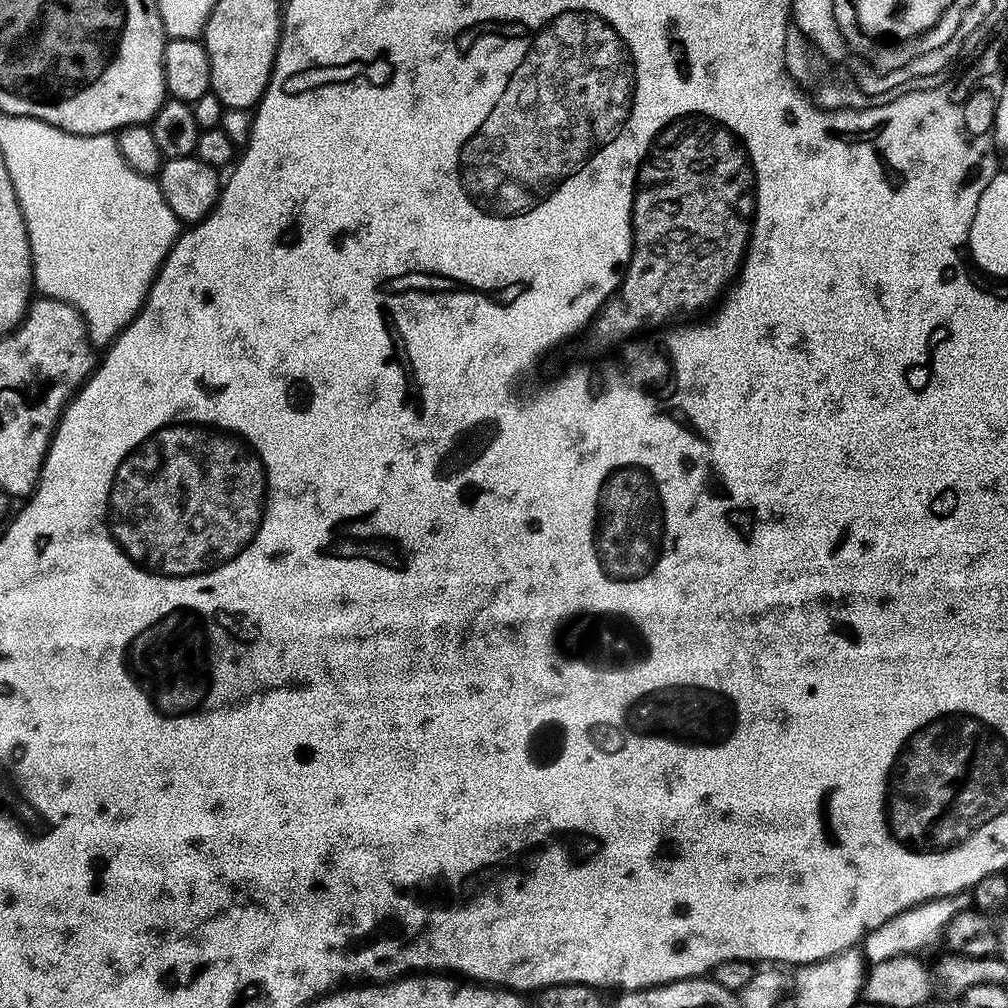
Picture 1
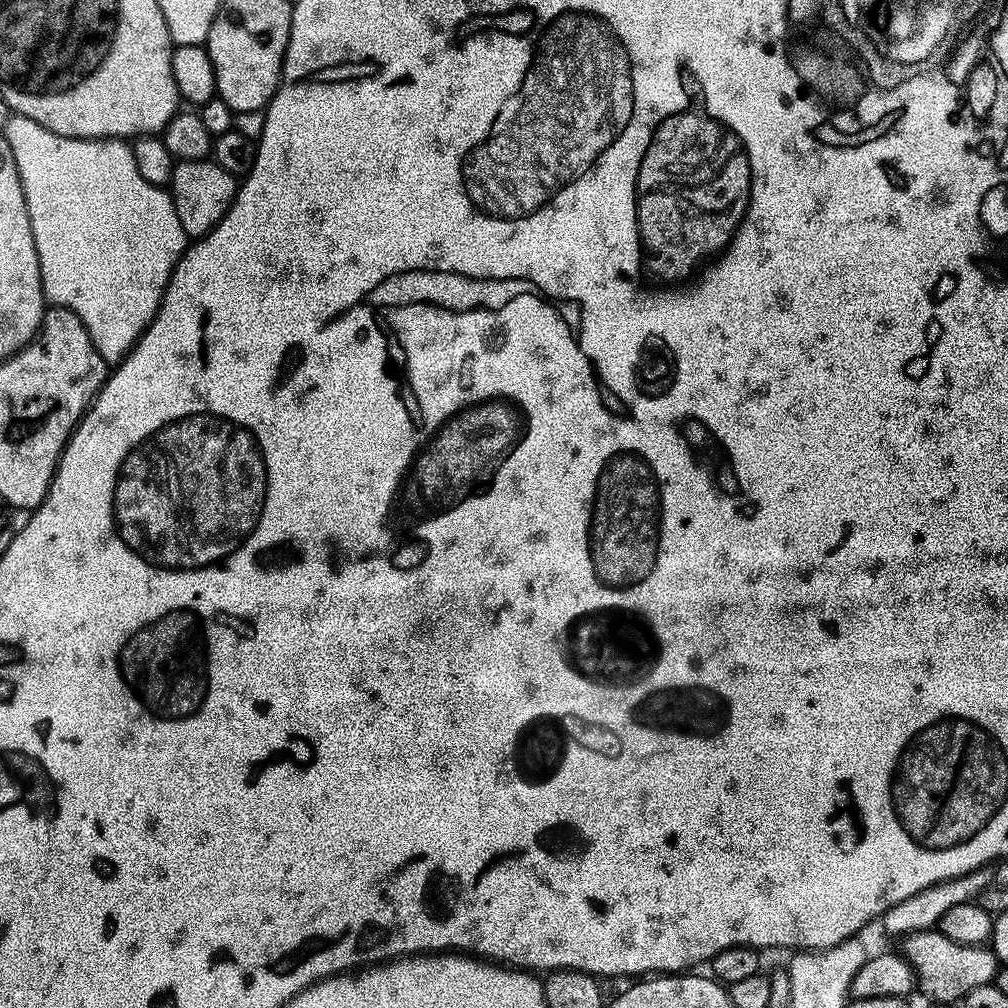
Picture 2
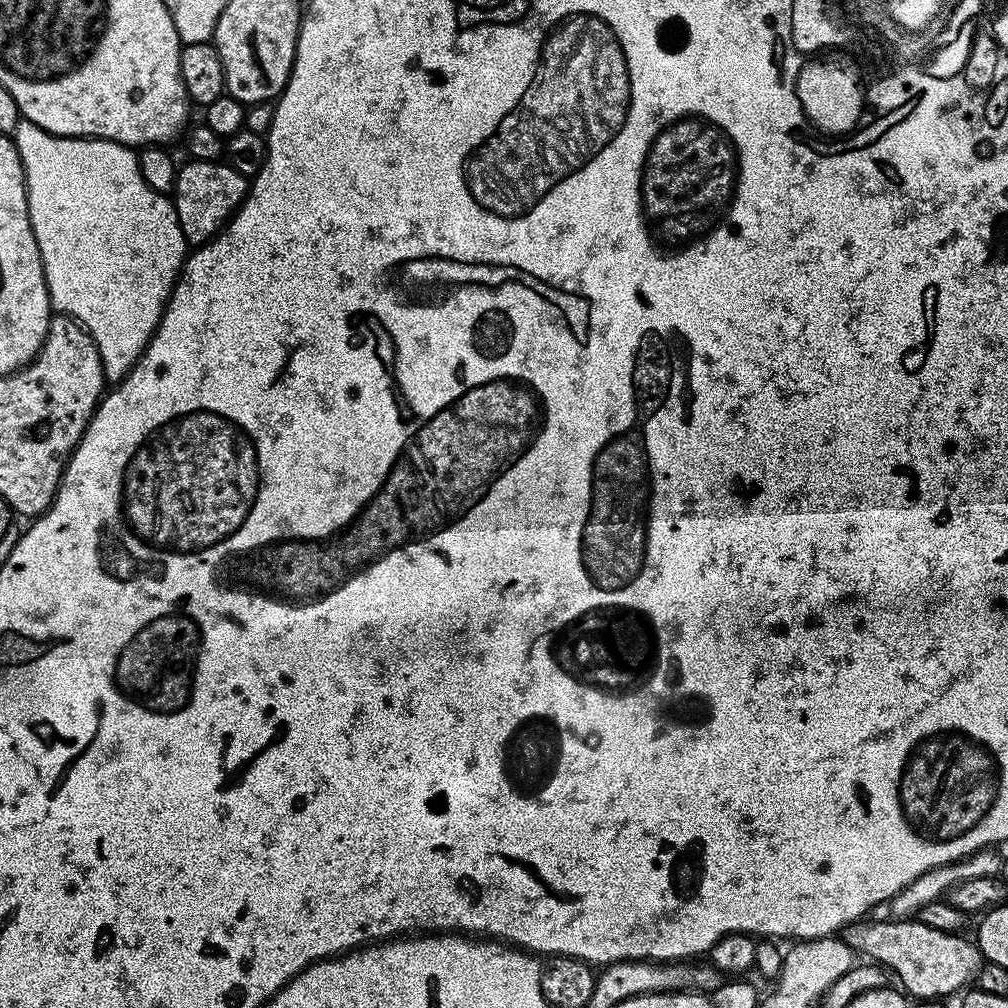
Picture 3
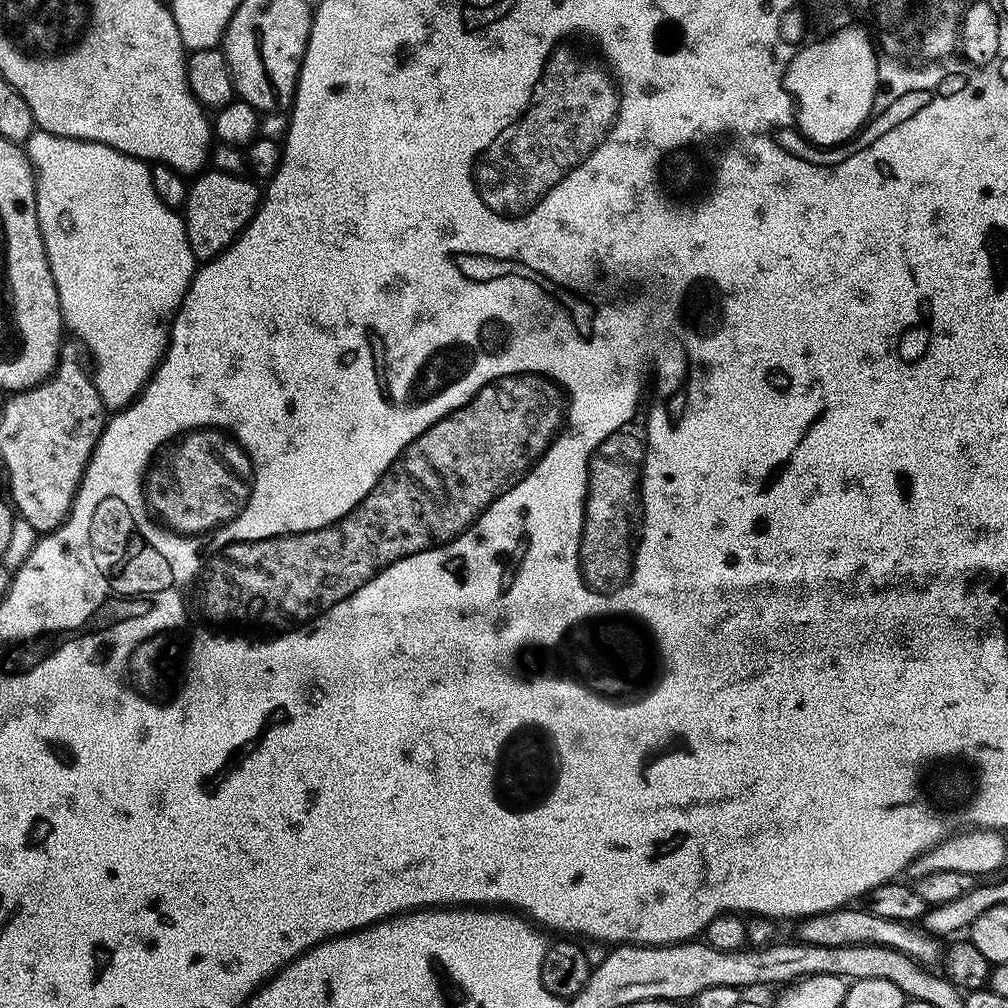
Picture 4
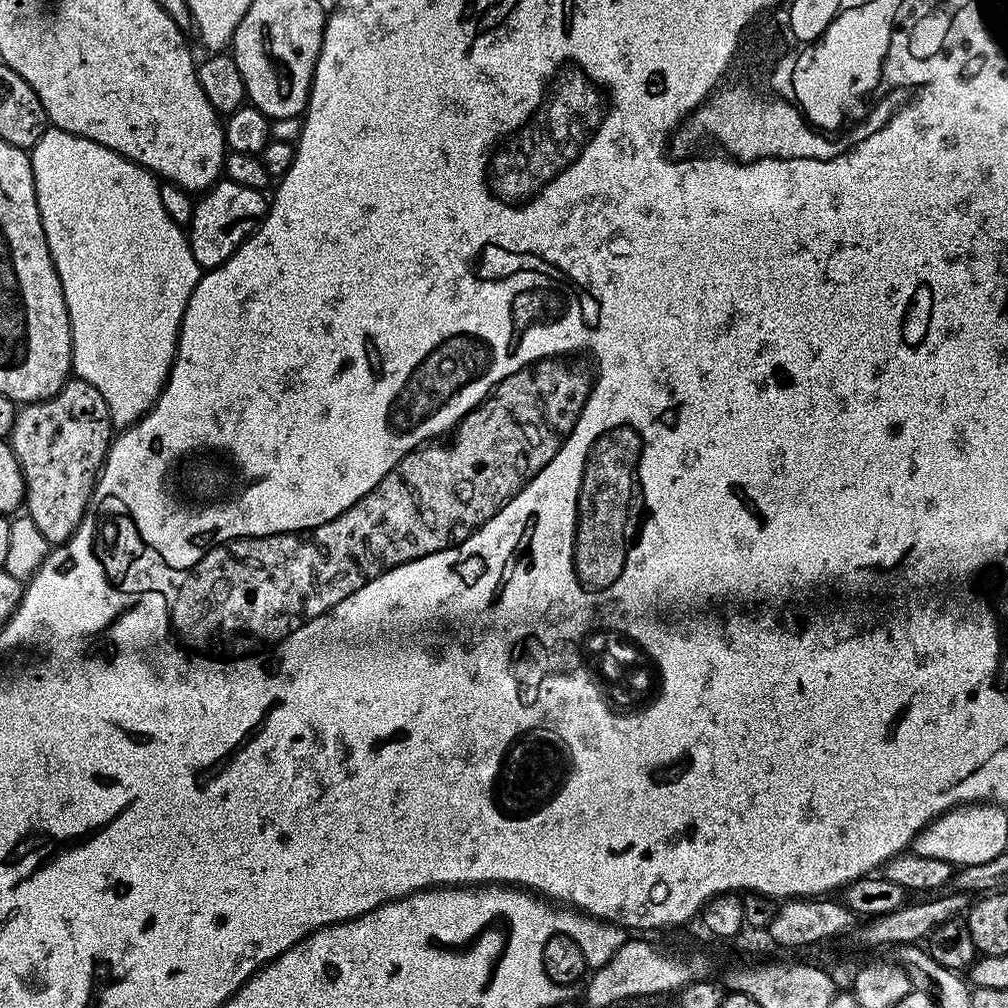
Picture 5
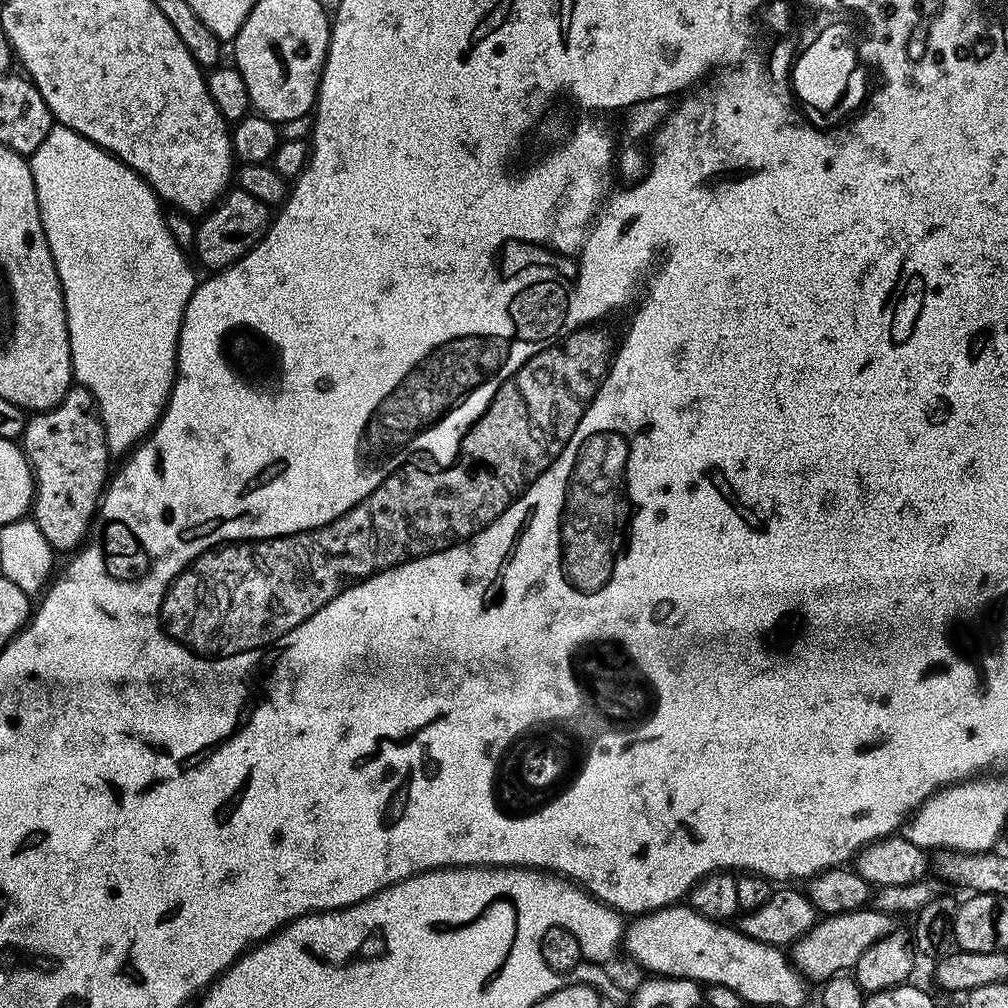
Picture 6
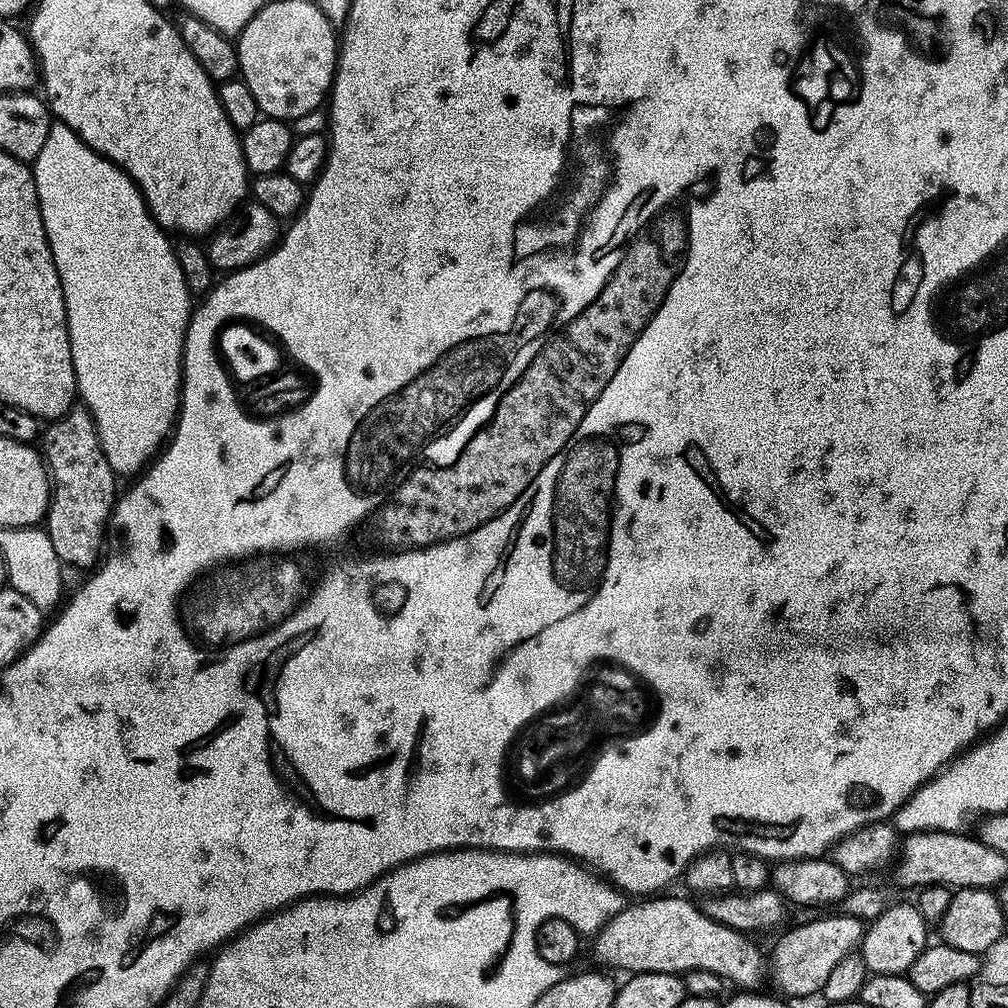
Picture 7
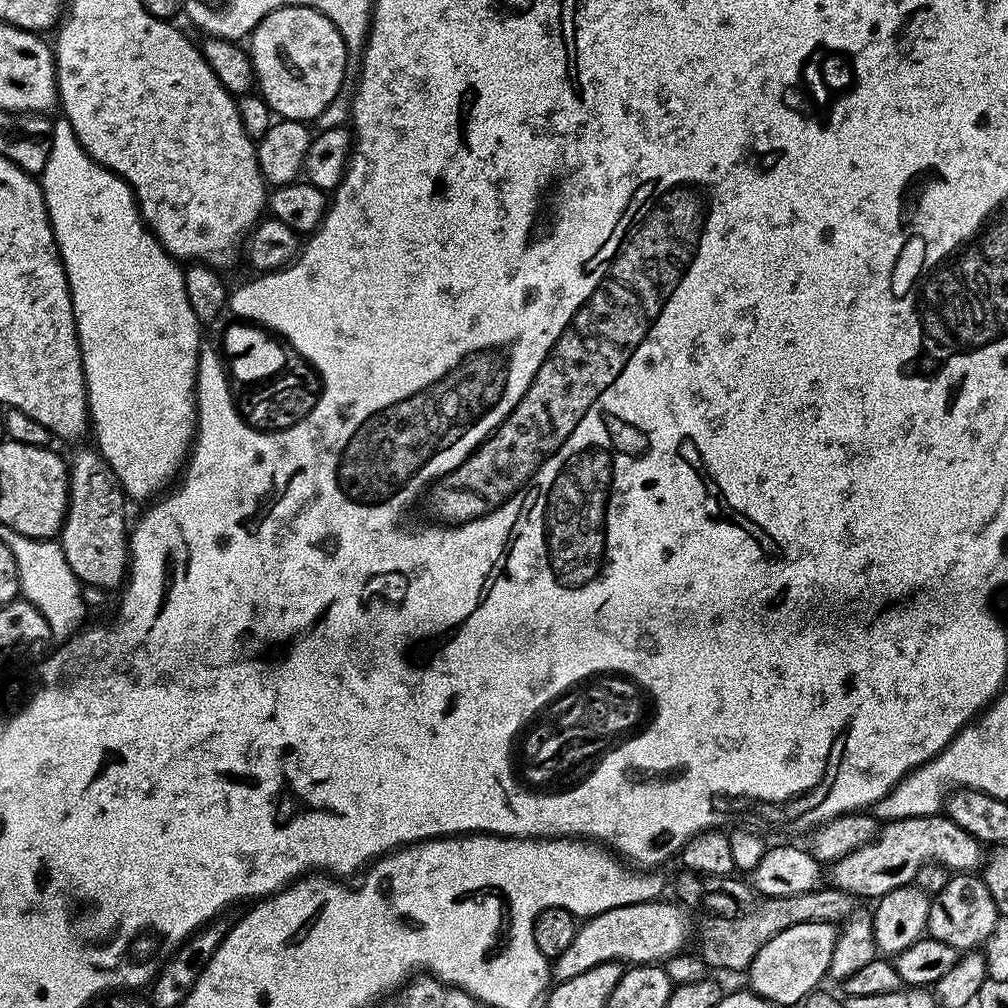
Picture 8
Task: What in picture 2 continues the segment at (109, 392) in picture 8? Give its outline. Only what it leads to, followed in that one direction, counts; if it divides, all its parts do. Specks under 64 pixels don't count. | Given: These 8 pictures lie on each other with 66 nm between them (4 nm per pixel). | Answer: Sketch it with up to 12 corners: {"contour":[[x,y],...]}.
{"contour":[[9,115],[49,305],[109,366],[190,237],[120,138]]}

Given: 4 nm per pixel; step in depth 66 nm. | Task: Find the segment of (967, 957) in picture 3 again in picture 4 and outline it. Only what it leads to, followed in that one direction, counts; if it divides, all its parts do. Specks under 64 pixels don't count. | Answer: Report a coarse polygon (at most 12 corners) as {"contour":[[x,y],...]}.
{"contour":[[845,906],[795,925],[799,943],[877,944],[923,966],[942,944],[923,927]]}

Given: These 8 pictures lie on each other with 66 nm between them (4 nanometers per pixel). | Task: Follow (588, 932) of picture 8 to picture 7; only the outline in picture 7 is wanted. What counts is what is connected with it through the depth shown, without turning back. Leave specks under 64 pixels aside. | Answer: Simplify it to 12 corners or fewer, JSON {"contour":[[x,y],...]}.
{"contour":[[680,896],[629,903],[594,937],[625,973],[708,970],[740,990],[755,939]]}

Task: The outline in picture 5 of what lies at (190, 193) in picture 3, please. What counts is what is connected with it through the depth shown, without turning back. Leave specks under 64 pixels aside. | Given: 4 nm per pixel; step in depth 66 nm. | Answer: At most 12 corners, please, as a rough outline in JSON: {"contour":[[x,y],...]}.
{"contour":[[220,178],[192,205],[188,245],[217,268],[266,212],[261,189]]}

